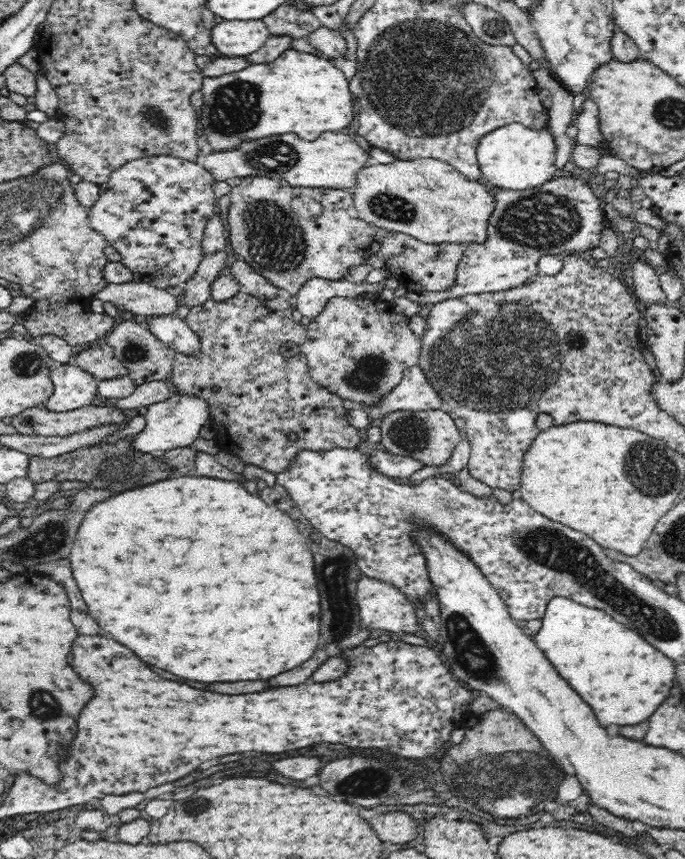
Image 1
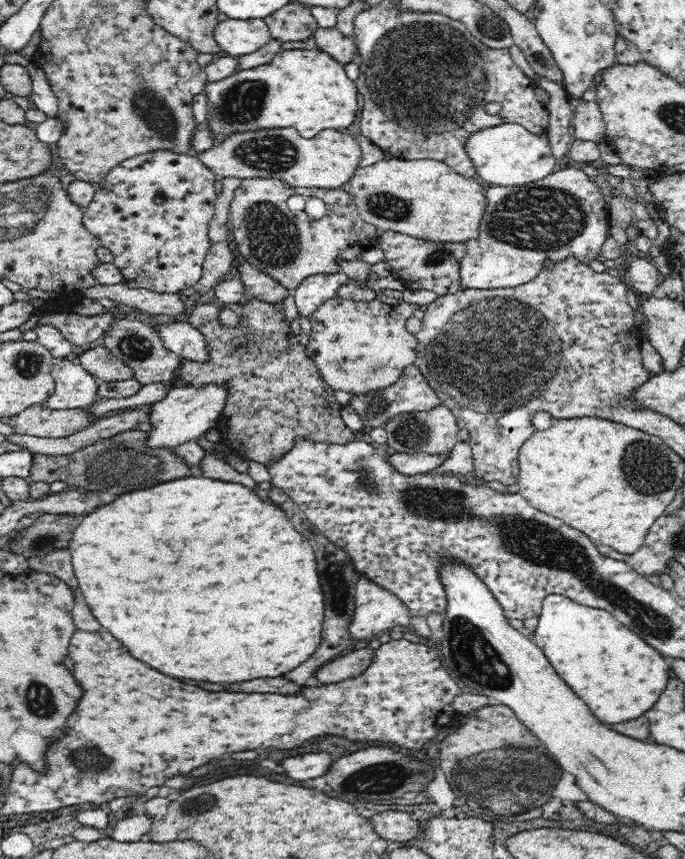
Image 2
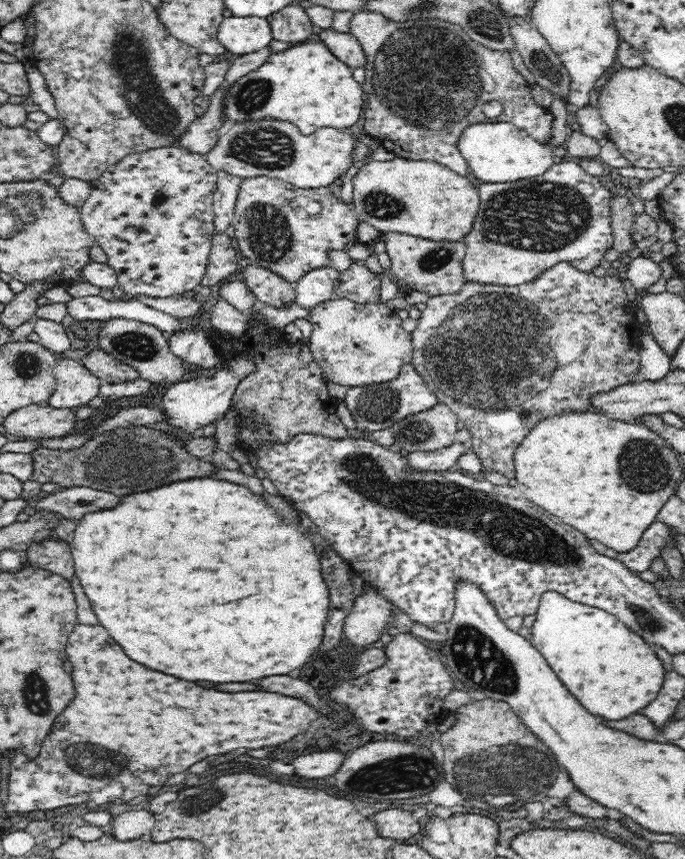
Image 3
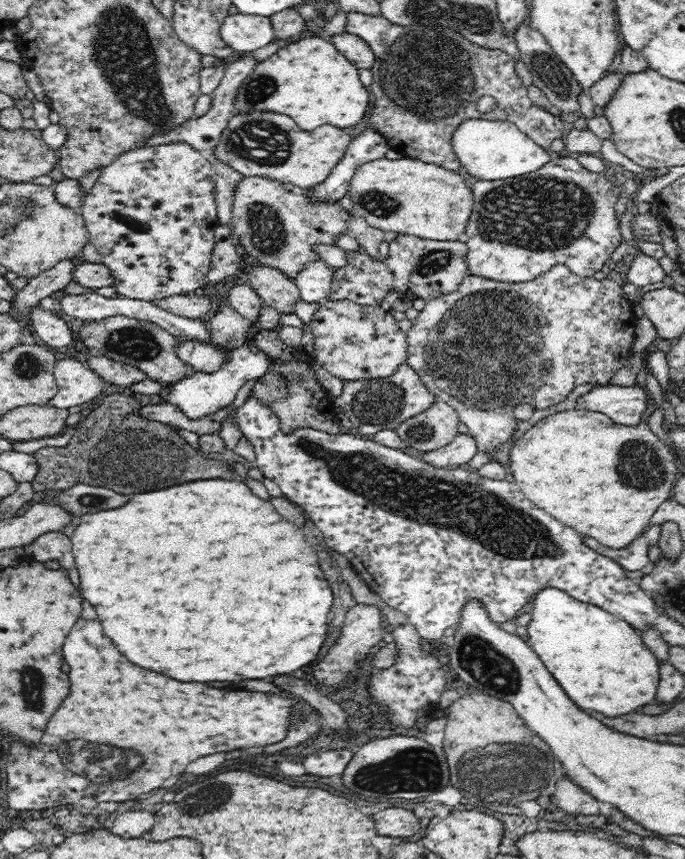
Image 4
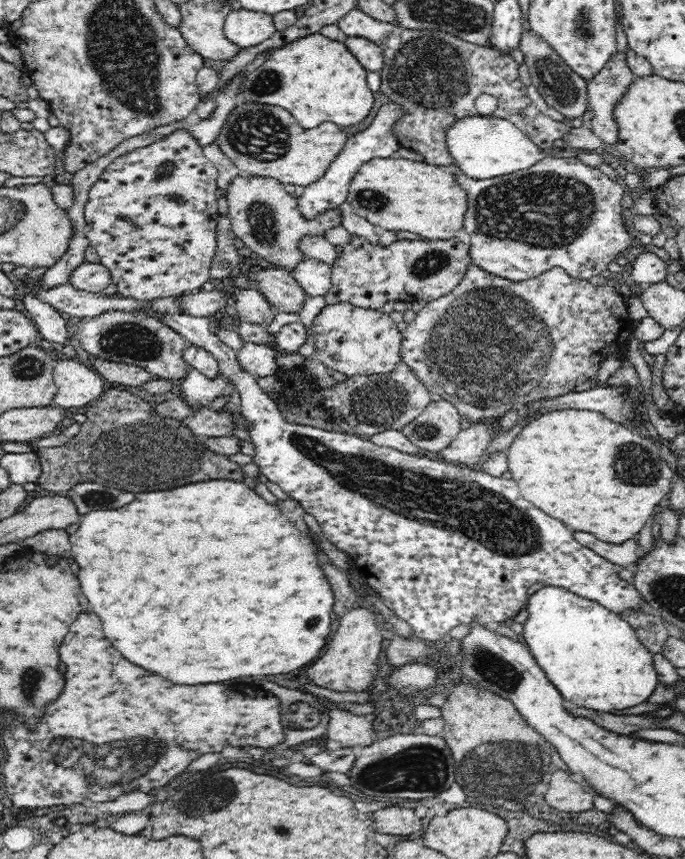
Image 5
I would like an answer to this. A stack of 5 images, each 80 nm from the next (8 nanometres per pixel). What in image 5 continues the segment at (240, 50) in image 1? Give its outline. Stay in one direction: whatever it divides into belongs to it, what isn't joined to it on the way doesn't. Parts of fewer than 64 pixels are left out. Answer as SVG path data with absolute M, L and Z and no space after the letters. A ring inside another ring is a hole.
M242 9L228 14L223 29L224 37L241 49L258 46L277 31L272 15Z

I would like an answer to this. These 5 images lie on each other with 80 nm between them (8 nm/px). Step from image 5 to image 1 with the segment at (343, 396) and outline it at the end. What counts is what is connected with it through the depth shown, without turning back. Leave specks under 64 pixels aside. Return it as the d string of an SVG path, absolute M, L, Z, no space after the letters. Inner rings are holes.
M415 365L404 372L402 382L392 394L388 394L377 405L363 406L372 423L378 423L390 412L396 410L438 410L444 402L431 386L420 366Z

